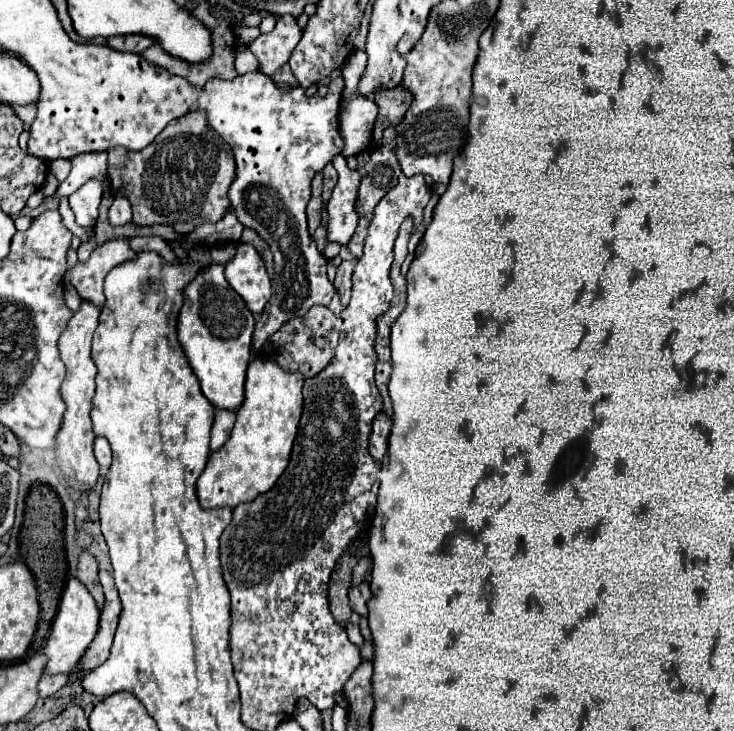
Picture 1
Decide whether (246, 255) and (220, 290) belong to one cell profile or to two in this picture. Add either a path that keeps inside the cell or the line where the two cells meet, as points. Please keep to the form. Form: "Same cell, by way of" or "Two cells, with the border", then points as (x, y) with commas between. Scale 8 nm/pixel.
Two cells, with the border (225, 266), (226, 281), (244, 300), (246, 307), (253, 313), (256, 319)

